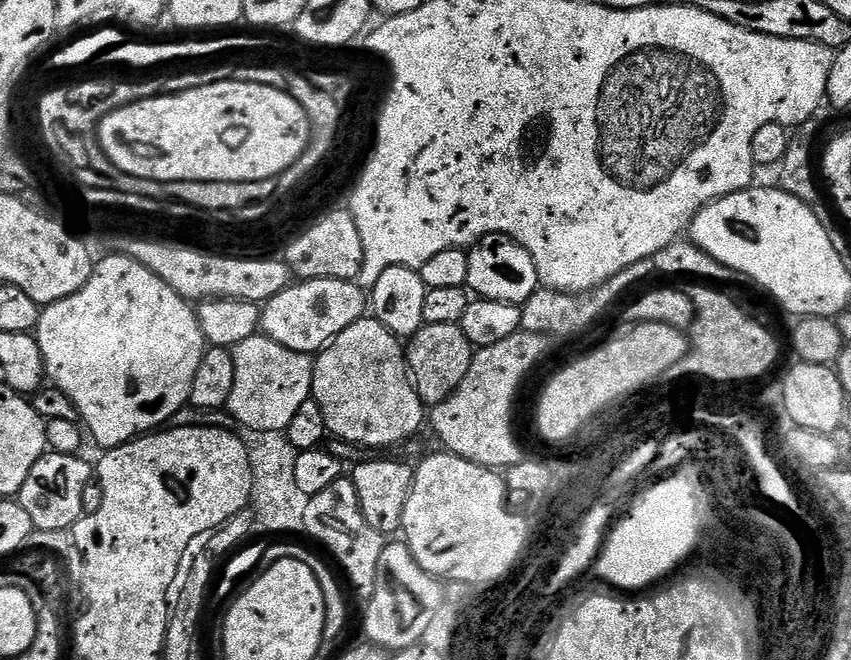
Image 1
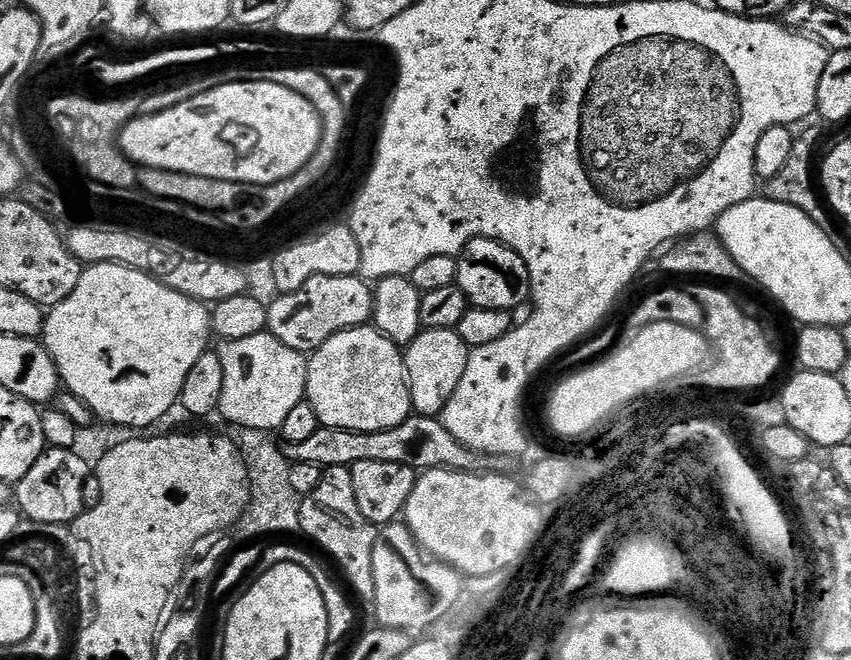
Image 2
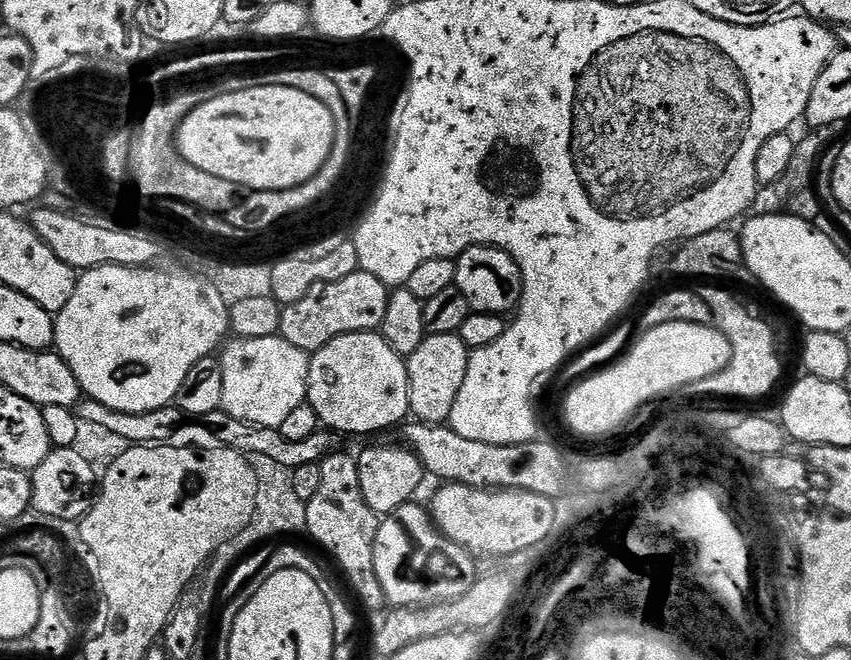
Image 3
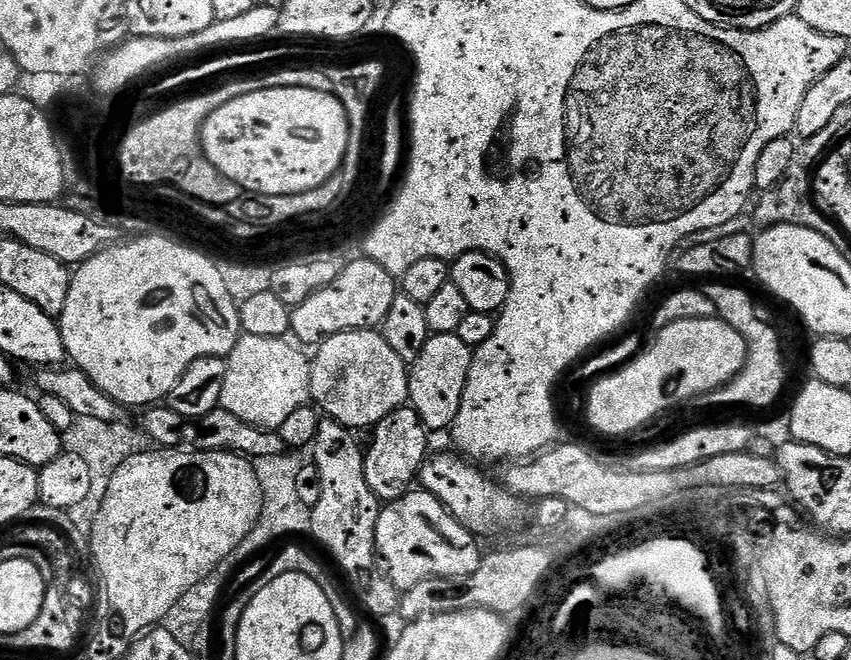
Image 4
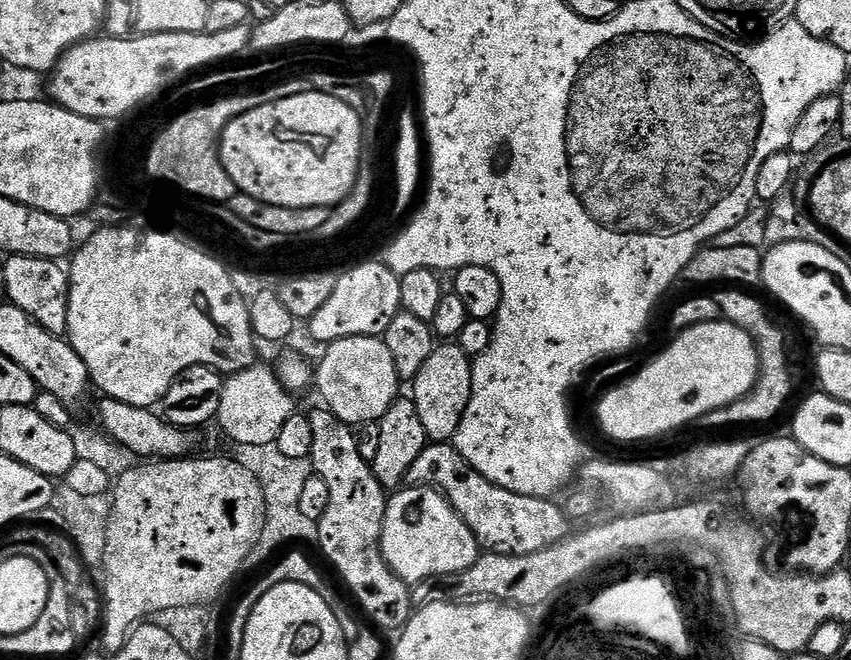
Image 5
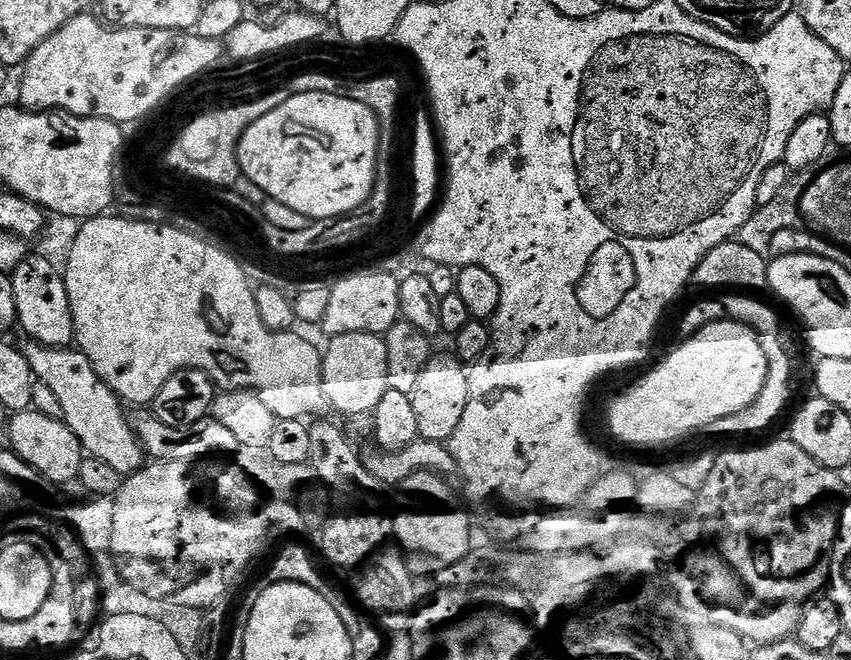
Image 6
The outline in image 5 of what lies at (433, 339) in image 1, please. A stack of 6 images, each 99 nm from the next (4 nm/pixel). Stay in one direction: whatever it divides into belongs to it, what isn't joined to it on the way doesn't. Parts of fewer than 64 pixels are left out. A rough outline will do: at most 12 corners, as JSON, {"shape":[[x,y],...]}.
{"shape":[[441,343],[410,388],[429,441],[451,441],[472,397],[472,360]]}

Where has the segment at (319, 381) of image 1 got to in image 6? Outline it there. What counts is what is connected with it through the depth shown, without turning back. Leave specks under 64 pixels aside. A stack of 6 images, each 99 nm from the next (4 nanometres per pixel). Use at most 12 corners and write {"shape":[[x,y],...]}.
{"shape":[[331,337],[329,405],[367,417],[389,389],[384,337]]}

